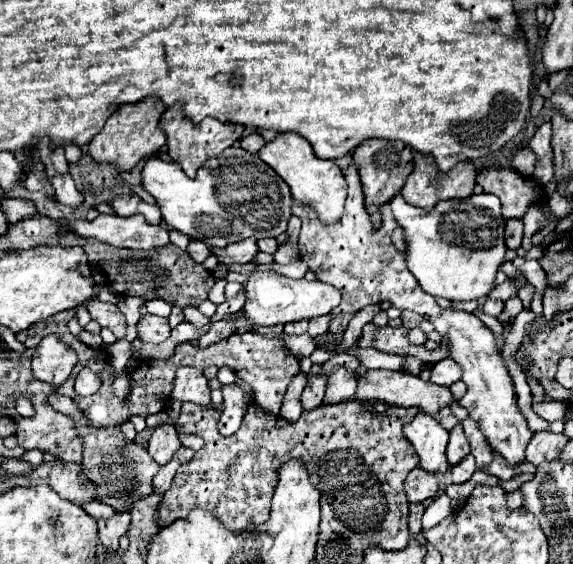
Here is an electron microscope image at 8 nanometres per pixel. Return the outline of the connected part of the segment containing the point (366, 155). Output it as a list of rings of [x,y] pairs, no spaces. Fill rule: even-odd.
[[[366,140],[362,142],[354,154],[354,164],[358,168],[362,186],[364,186],[364,196],[366,196],[366,210],[370,212],[370,218],[374,222],[376,228],[380,228],[382,220],[380,220],[380,206],[390,202],[392,196],[396,196],[406,178],[412,172],[412,148],[408,148],[408,144],[400,142],[400,140]]]

